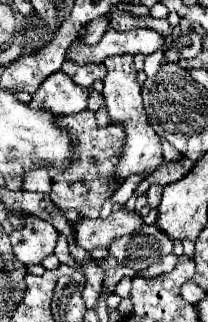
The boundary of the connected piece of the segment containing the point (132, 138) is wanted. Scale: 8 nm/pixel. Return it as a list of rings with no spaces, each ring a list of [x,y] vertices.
[[[122,54],[122,56],[110,56],[108,60],[104,60],[106,68],[110,70],[110,78],[104,78],[104,98],[106,98],[106,108],[108,114],[114,122],[122,124],[128,132],[126,142],[124,142],[124,152],[122,158],[116,166],[116,176],[118,180],[126,180],[132,174],[138,174],[146,168],[152,166],[160,166],[162,164],[162,144],[160,138],[156,136],[156,132],[152,130],[152,126],[148,124],[148,116],[144,112],[142,106],[142,96],[140,96],[140,84],[136,80],[136,68],[132,62],[132,54]]]

